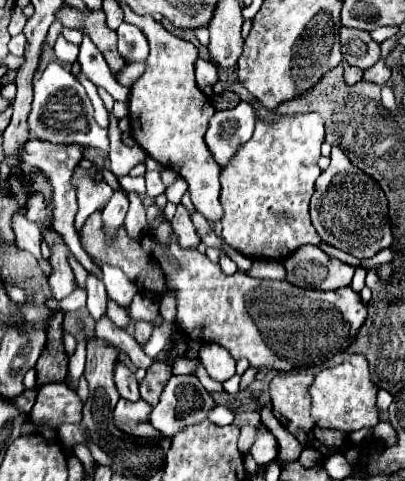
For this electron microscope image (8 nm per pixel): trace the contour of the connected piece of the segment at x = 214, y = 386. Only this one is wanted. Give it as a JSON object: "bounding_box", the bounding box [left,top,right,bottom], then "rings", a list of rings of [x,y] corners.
{"bounding_box":[195,363,224,395],"rings":[[[198,363],[195,375],[198,377],[202,385],[210,391],[210,393],[214,393],[214,395],[222,395],[222,393],[224,393],[222,383],[218,383],[218,381],[214,381],[214,379],[210,378],[202,363]]]}

